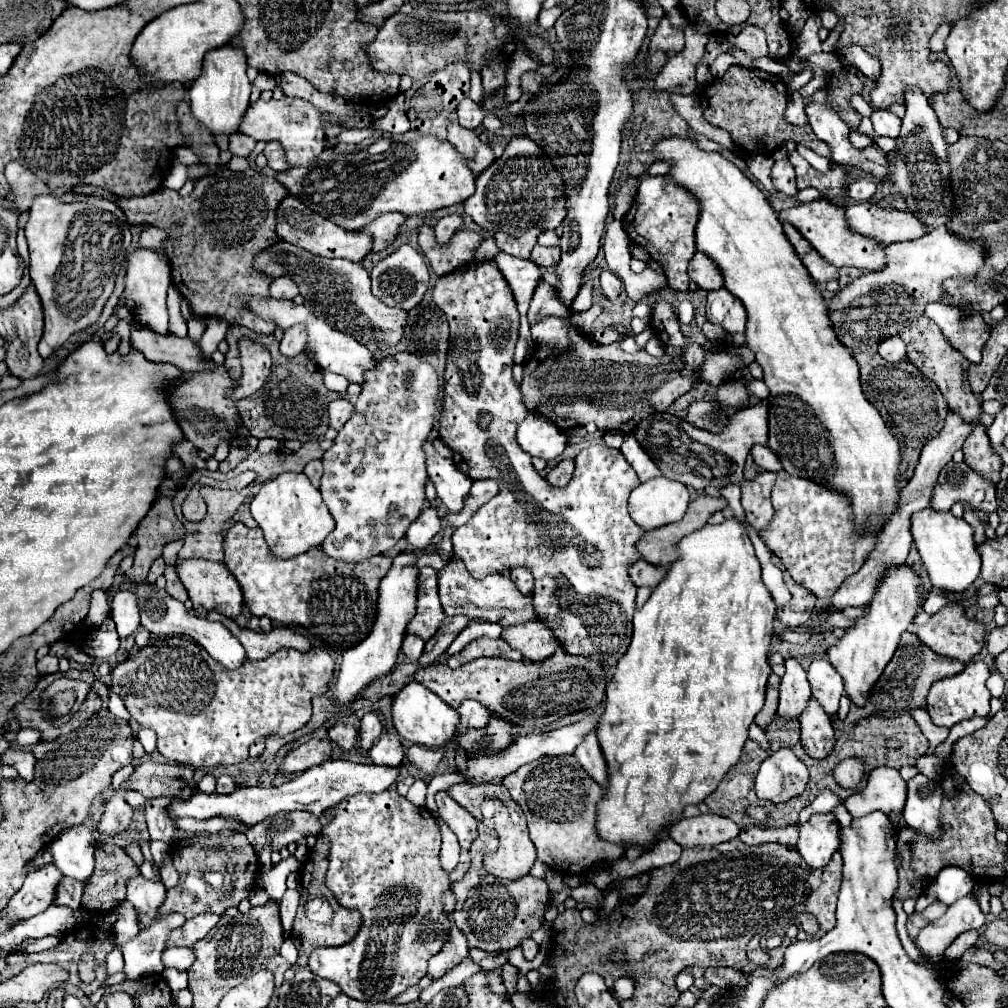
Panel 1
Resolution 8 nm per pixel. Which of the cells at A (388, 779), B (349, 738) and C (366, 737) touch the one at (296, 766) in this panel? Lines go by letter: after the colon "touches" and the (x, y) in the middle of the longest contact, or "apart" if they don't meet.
A: touches (314, 766)
B: touches (331, 742)
C: apart

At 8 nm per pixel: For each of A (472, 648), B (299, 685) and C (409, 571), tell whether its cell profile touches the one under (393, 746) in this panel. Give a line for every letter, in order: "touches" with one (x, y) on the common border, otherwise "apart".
A: apart
B: apart
C: apart

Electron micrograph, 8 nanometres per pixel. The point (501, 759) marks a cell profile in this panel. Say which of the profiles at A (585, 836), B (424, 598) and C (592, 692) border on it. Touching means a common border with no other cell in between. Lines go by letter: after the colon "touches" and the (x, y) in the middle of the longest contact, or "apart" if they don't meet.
A: touches (534, 760)
B: apart
C: touches (533, 733)

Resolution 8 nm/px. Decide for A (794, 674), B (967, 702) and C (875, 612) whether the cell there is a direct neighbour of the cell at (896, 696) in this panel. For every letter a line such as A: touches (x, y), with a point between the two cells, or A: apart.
A: apart
B: touches (939, 680)
C: touches (883, 669)

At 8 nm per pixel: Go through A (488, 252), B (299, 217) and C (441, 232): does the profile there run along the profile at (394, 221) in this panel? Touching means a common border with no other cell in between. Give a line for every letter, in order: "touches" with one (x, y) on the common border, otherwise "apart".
A: apart
B: touches (371, 236)
C: apart

